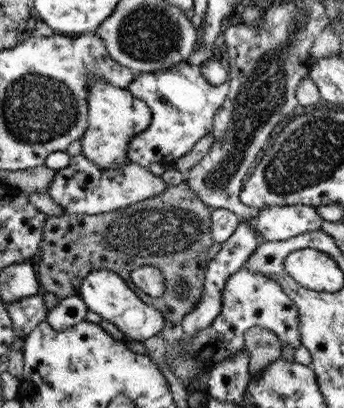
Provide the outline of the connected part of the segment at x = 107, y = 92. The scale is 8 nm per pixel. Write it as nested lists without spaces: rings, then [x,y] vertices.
[[[103,79],[91,81],[86,89],[89,92],[88,119],[87,128],[80,138],[82,154],[98,164],[101,170],[116,169],[125,163],[131,163],[127,156],[129,141],[150,125],[151,109],[143,100],[133,97],[127,89],[116,87]]]

